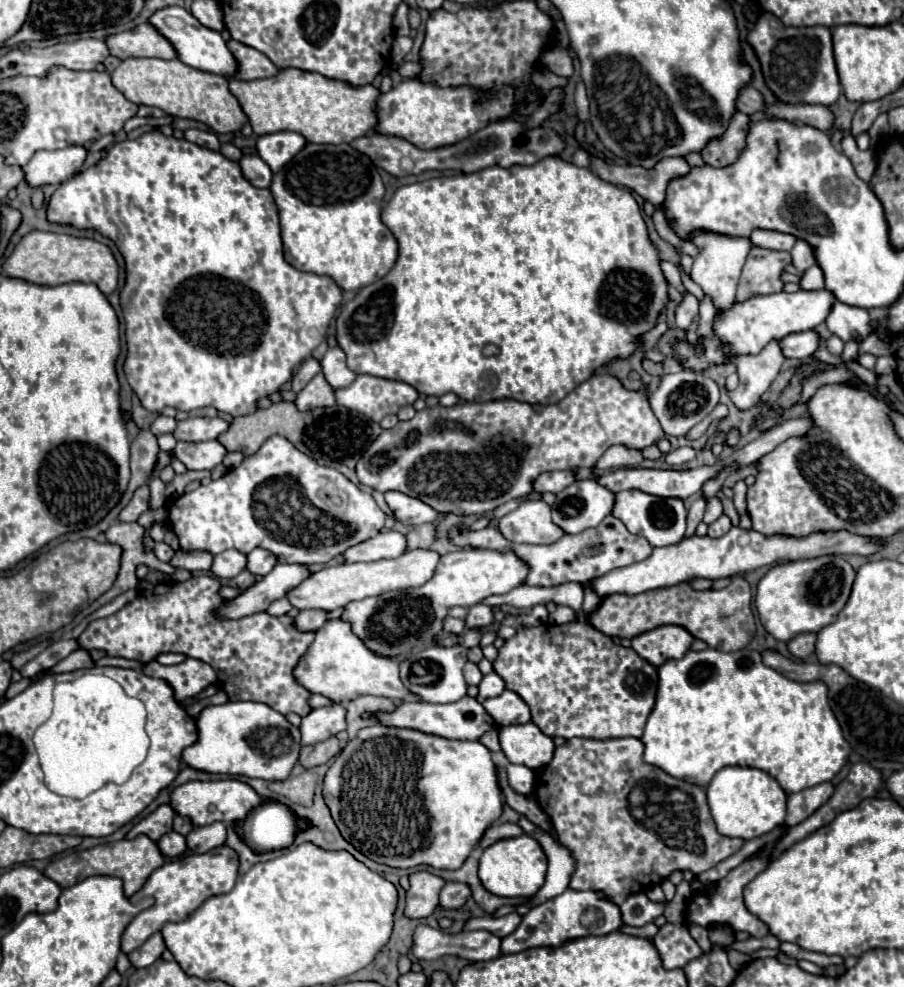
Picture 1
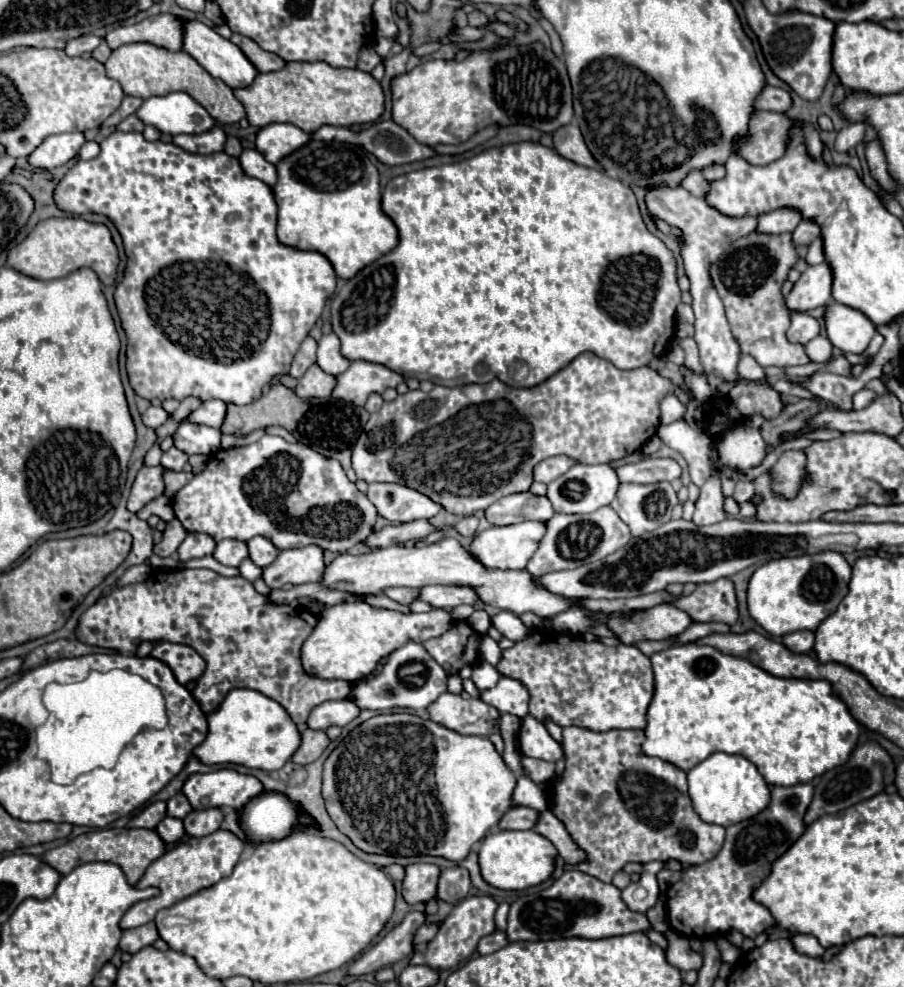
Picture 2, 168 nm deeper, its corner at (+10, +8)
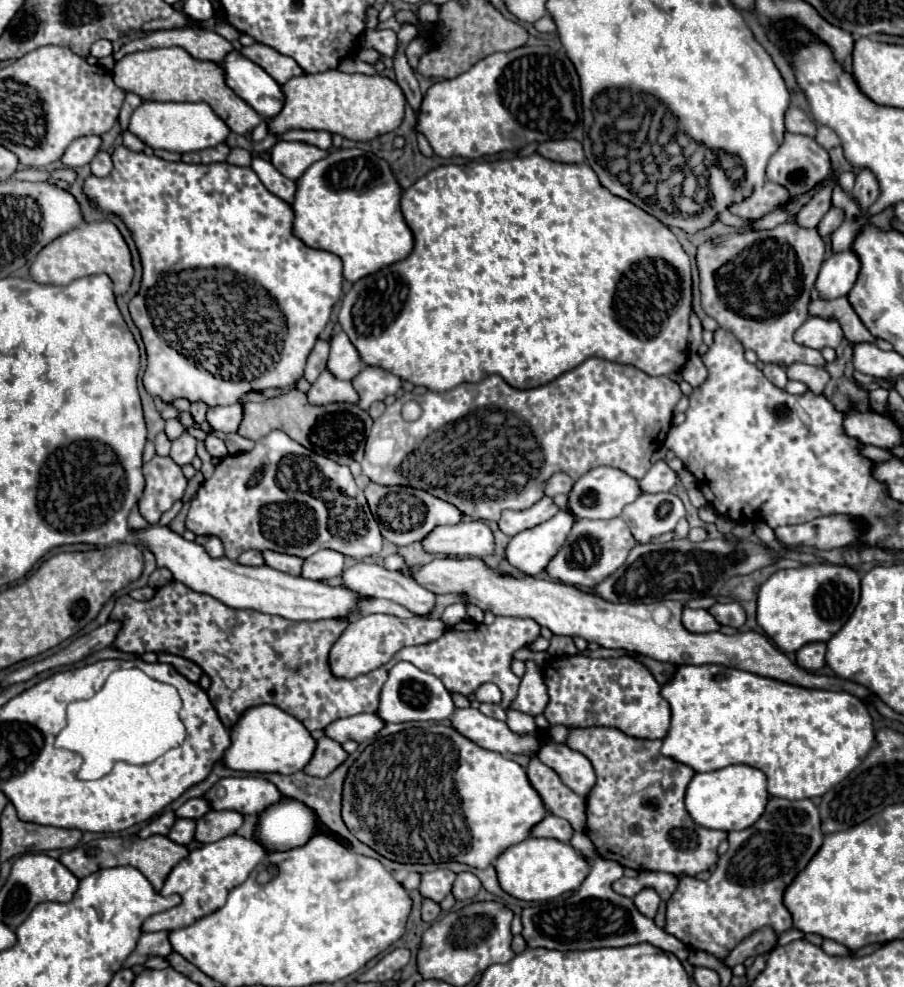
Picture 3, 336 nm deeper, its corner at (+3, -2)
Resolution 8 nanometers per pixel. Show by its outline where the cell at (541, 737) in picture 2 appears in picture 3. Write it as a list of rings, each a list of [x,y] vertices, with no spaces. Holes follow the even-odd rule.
[[[547,743],[541,747],[537,757],[547,767],[551,767],[573,793],[581,795],[583,799],[589,797],[591,789],[595,787],[597,777],[595,777],[595,769],[593,769],[591,761],[583,753],[579,753],[567,745]]]

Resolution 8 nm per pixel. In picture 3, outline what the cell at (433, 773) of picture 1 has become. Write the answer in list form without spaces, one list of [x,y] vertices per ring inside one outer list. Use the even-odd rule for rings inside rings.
[[[445,725],[409,729],[371,743],[349,769],[343,787],[343,821],[349,831],[383,857],[399,863],[459,861],[485,869],[503,851],[529,839],[531,829],[545,815],[545,803],[519,763],[479,747],[457,729]],[[455,793],[459,803],[451,803]]]

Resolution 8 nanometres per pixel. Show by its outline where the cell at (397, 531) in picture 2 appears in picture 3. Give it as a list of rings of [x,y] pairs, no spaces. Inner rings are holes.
[[[473,519],[437,527],[421,543],[429,553],[443,553],[451,557],[485,557],[495,549],[493,531],[483,521]]]

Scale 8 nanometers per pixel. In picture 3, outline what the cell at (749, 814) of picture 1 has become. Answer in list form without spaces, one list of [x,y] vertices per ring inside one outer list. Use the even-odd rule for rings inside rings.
[[[729,765],[709,773],[695,773],[685,791],[687,813],[697,825],[727,833],[751,827],[765,811],[767,799],[765,773],[751,765]]]

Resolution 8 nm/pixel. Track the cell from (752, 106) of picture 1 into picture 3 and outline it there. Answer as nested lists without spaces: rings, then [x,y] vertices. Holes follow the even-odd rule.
[[[791,107],[785,115],[785,127],[789,133],[797,133],[797,135],[809,135],[809,137],[815,137],[815,123],[813,119],[803,113],[799,107]]]

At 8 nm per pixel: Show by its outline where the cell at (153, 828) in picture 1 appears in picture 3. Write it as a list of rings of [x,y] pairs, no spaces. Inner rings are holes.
[[[165,811],[161,815],[157,815],[155,819],[151,819],[141,831],[139,837],[151,837],[151,835],[167,835],[169,829],[173,827],[177,815],[173,811]]]

